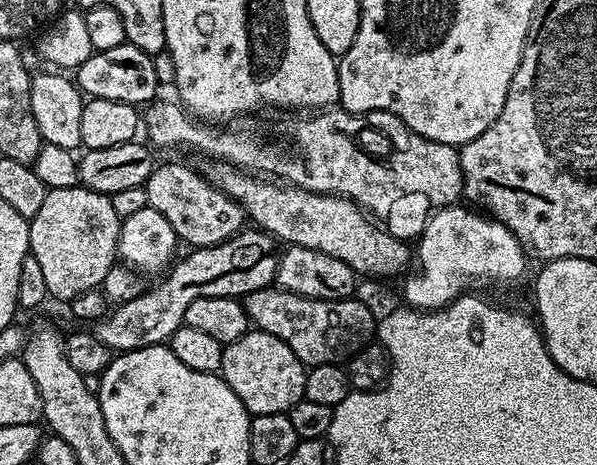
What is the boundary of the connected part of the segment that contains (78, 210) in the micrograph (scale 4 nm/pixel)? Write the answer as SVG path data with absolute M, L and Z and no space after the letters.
M80 184L73 188L48 190L45 204L41 204L37 216L29 219L31 227L31 253L45 276L45 288L52 299L60 298L63 304L90 290L102 287L105 276L116 265L119 253L119 228L121 219L113 212L113 204L106 194L98 194Z

